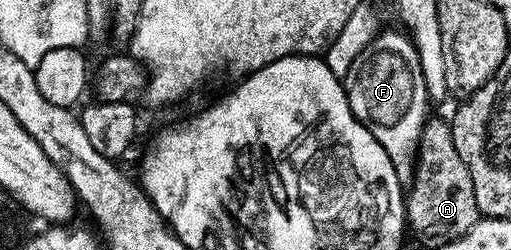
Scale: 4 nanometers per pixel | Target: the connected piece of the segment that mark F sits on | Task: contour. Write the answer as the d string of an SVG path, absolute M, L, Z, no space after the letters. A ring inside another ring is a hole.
M377 31L358 58L354 58L350 70L342 77L342 83L352 116L362 122L362 126L374 134L382 150L386 150L401 182L408 182L412 178L420 132L430 116L430 101L418 50L411 39L400 32Z

